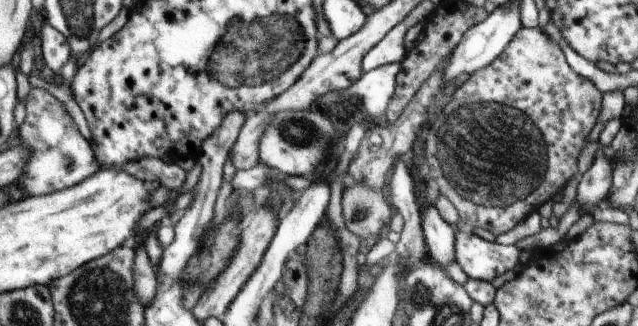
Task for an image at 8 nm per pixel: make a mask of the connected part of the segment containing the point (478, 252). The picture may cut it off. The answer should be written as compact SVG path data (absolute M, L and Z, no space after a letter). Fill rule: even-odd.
M467 227L454 230L454 260L467 277L491 282L495 276L511 270L519 258L521 247L485 242Z

